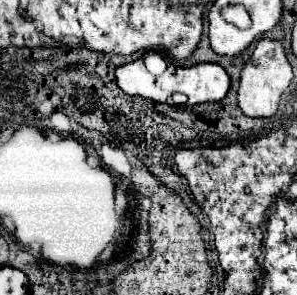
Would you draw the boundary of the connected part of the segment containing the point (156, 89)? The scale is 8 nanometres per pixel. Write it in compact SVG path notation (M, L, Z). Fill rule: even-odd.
M143 59L125 63L121 67L117 67L115 71L115 79L121 91L125 91L127 95L137 95L143 99L151 99L157 103L171 103L171 95L175 91L179 93L187 93L189 101L187 105L195 105L195 103L207 103L207 101L221 101L227 91L229 91L229 75L225 73L225 69L217 63L197 63L193 67L177 67L173 63L167 63L167 69L161 75L153 75L147 71Z

